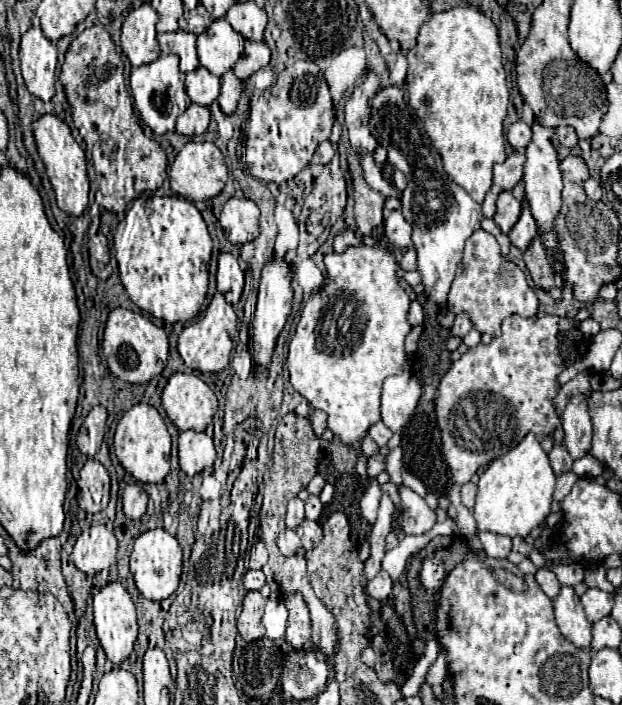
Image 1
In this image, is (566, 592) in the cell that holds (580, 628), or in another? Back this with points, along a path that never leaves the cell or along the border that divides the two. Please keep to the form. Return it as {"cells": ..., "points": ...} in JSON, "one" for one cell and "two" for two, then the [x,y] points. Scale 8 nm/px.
{"cells":"one","points":[[568,614]]}

